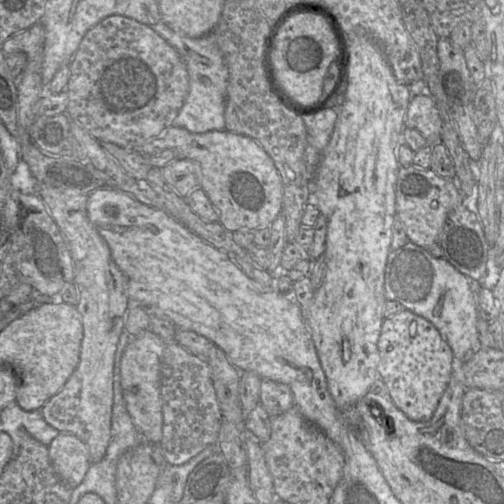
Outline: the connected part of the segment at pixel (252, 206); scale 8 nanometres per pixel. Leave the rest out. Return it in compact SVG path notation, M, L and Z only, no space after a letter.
M171 126L158 137L143 143L137 151L150 155L172 149L178 158L196 162L200 169L200 187L219 214L219 223L227 230L255 231L269 227L282 213L283 184L273 160L253 138L232 131L211 130L191 133Z

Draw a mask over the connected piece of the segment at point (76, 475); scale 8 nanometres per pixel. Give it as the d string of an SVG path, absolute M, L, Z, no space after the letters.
M60 432L48 445L48 450L59 477L71 488L79 485L92 463L86 444L73 434Z

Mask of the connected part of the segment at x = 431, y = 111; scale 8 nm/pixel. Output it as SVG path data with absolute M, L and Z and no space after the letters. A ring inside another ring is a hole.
M427 95L412 97L405 116L405 126L418 130L430 146L440 143L442 118L435 99Z

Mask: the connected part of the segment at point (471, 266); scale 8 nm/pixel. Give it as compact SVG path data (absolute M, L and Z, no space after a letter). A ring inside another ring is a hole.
M464 204L451 210L440 230L437 243L443 251L443 257L459 272L471 279L481 281L486 273L490 245L485 238L482 224L476 212Z

